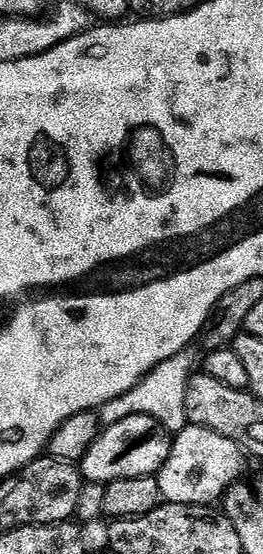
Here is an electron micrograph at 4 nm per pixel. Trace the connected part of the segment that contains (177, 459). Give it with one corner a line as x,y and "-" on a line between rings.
189,424
183,427
178,435
173,435
170,454
156,473
162,502
189,506
217,503
229,486
243,477
247,455
241,446
208,428

